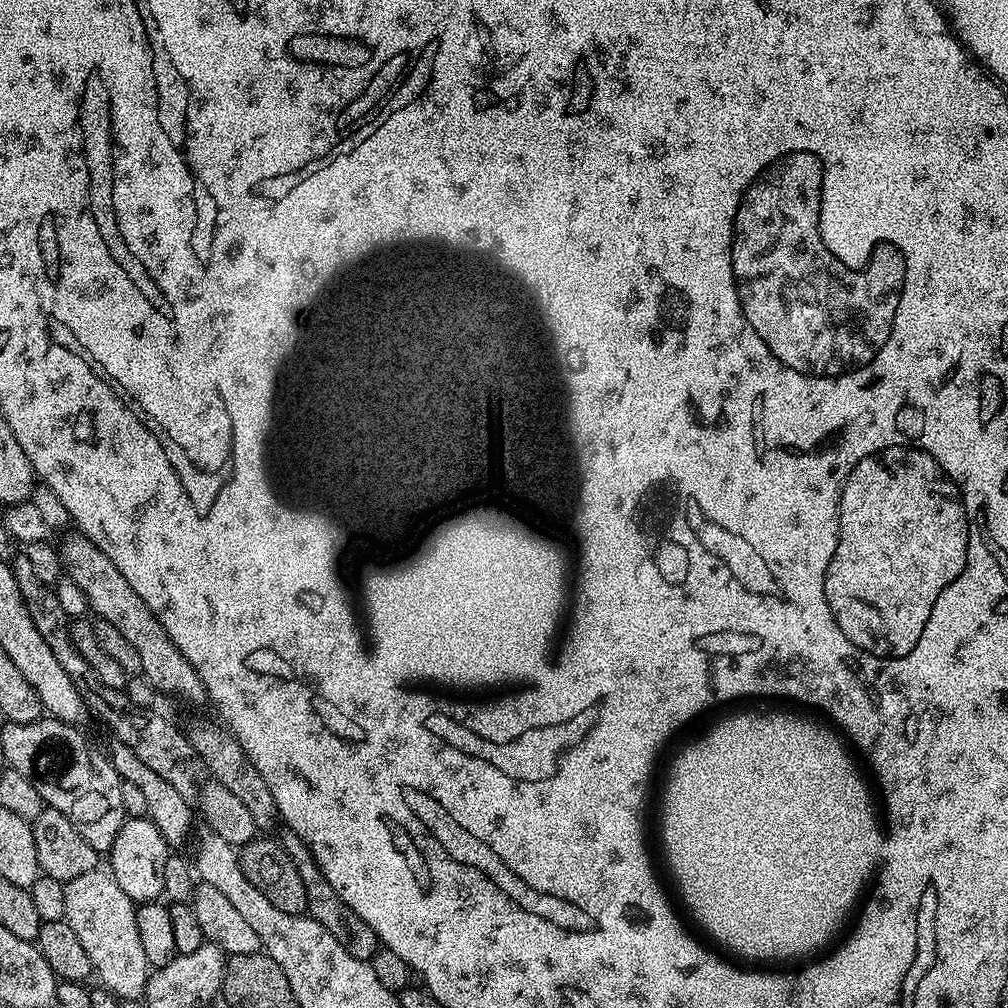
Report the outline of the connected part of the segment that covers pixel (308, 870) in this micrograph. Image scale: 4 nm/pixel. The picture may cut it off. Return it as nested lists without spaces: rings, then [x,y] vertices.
[[[281,827],[279,832],[278,843],[286,850],[290,862],[294,862],[294,867],[297,868],[298,875],[302,878],[302,886],[306,886],[307,915],[317,920],[322,926],[326,926],[326,930],[330,930],[330,934],[334,934],[334,938],[338,938],[338,942],[342,942],[342,946],[350,954],[354,954],[354,958],[371,961],[378,947],[374,930],[370,930],[370,926],[366,926],[366,922],[358,918],[358,914],[354,914],[354,910],[350,910],[350,906],[346,906],[342,898],[338,898],[334,886],[326,882],[324,871],[320,869],[318,862],[310,854],[306,842],[302,842],[302,838],[298,838],[298,834],[294,834],[294,830],[289,828]]]

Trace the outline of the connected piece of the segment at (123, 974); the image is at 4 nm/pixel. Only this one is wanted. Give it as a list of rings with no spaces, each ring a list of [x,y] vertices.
[[[104,870],[81,874],[79,878],[67,881],[64,889],[64,919],[74,934],[78,934],[78,939],[86,949],[95,979],[100,979],[97,981],[121,1001],[141,999],[150,975],[150,965],[146,950],[142,950],[142,938],[138,938],[137,905],[126,894],[122,894],[122,886],[118,886],[116,879]]]

